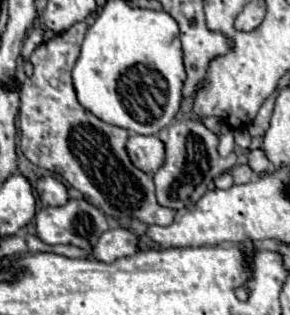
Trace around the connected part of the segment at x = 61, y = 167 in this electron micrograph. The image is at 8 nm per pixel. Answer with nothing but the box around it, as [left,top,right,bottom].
[20,21,176,227]

